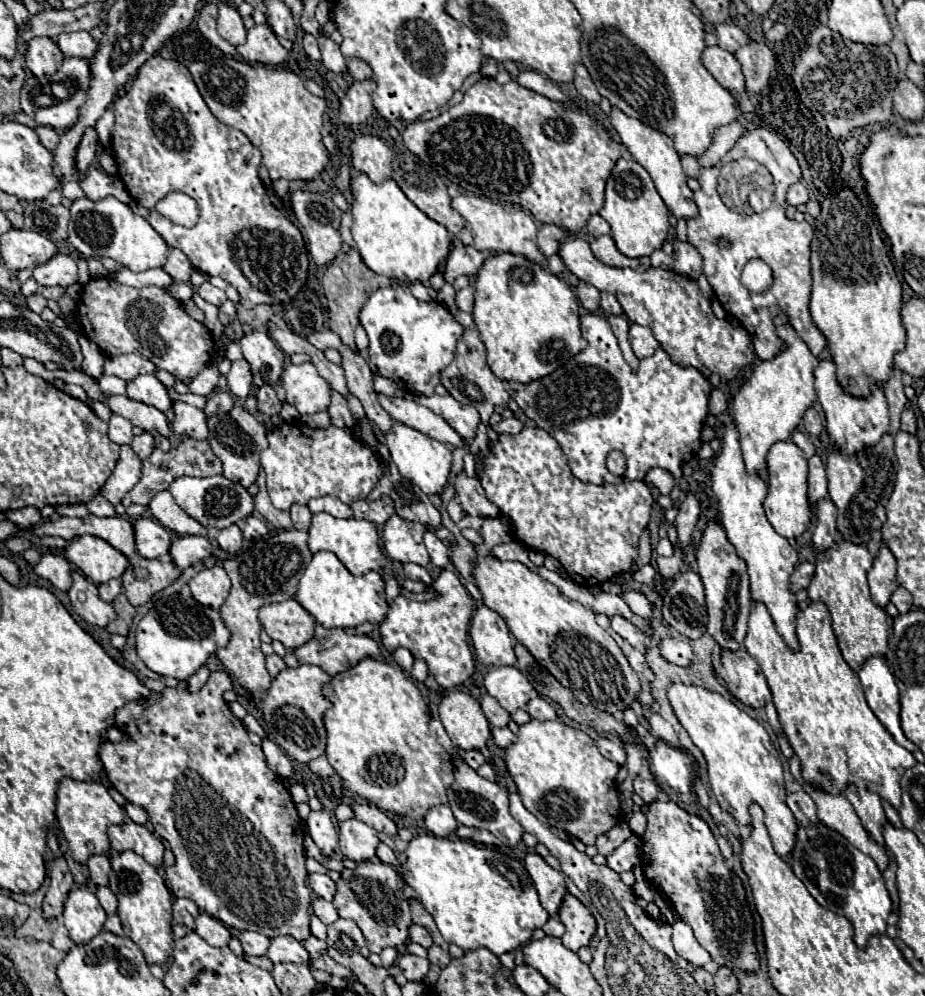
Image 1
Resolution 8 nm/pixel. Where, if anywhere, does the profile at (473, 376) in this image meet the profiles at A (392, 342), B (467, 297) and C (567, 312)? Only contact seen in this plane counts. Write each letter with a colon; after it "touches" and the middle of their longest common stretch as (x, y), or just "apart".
A: touches (455, 348)
B: touches (464, 311)
C: touches (486, 351)

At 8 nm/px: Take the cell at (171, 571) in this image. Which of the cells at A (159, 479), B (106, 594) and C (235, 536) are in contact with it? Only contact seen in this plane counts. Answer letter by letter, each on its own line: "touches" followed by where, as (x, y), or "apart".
A: apart
B: touches (121, 584)
C: apart

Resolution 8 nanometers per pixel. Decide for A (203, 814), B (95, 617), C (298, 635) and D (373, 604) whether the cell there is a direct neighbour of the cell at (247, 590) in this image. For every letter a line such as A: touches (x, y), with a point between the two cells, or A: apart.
A: touches (228, 674)
B: apart
C: touches (269, 604)
D: touches (301, 575)

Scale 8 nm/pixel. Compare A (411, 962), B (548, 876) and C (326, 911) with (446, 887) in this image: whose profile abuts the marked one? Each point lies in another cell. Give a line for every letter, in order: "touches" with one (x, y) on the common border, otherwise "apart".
A: apart
B: touches (536, 890)
C: apart

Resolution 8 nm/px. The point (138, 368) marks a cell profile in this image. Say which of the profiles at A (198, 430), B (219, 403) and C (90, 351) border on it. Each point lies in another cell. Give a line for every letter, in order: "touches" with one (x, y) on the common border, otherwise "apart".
A: apart
B: apart
C: touches (103, 365)

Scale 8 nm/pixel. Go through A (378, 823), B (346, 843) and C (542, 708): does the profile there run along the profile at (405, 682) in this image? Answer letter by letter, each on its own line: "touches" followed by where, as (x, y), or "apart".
A: touches (378, 807)
B: apart
C: apart

